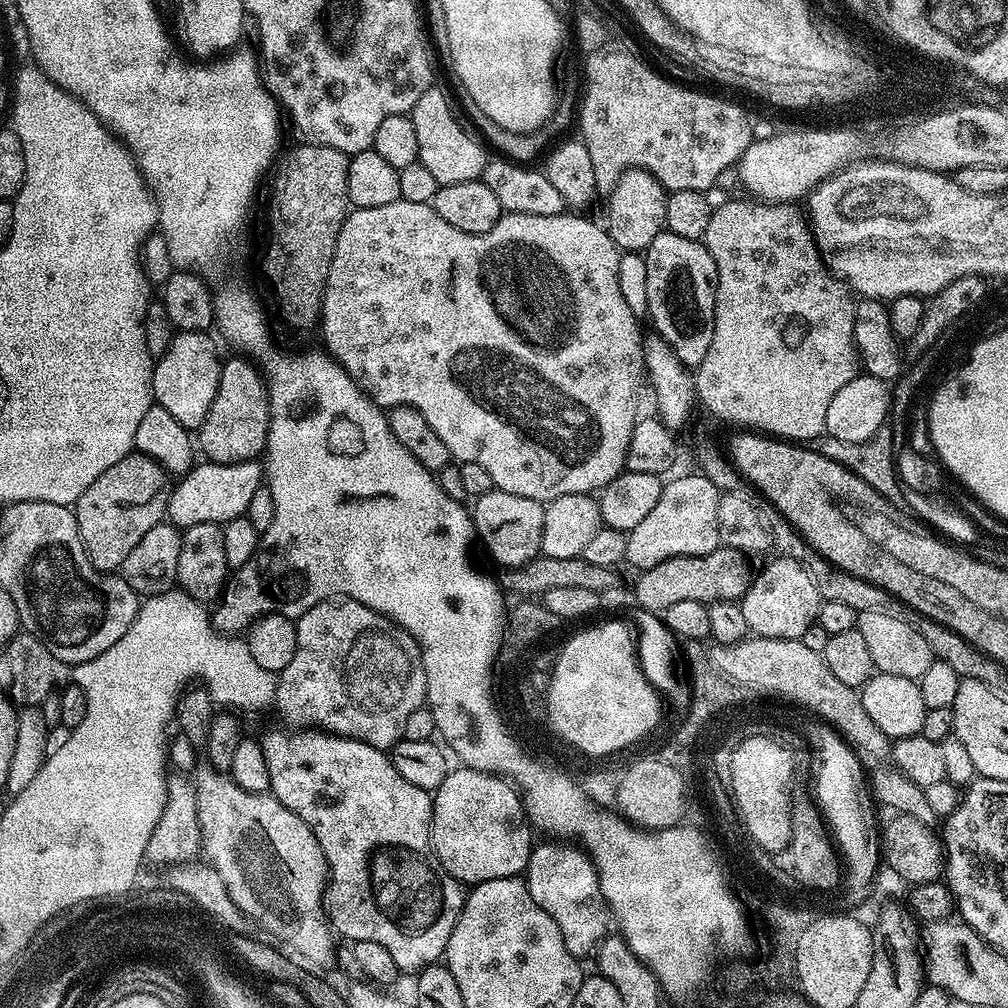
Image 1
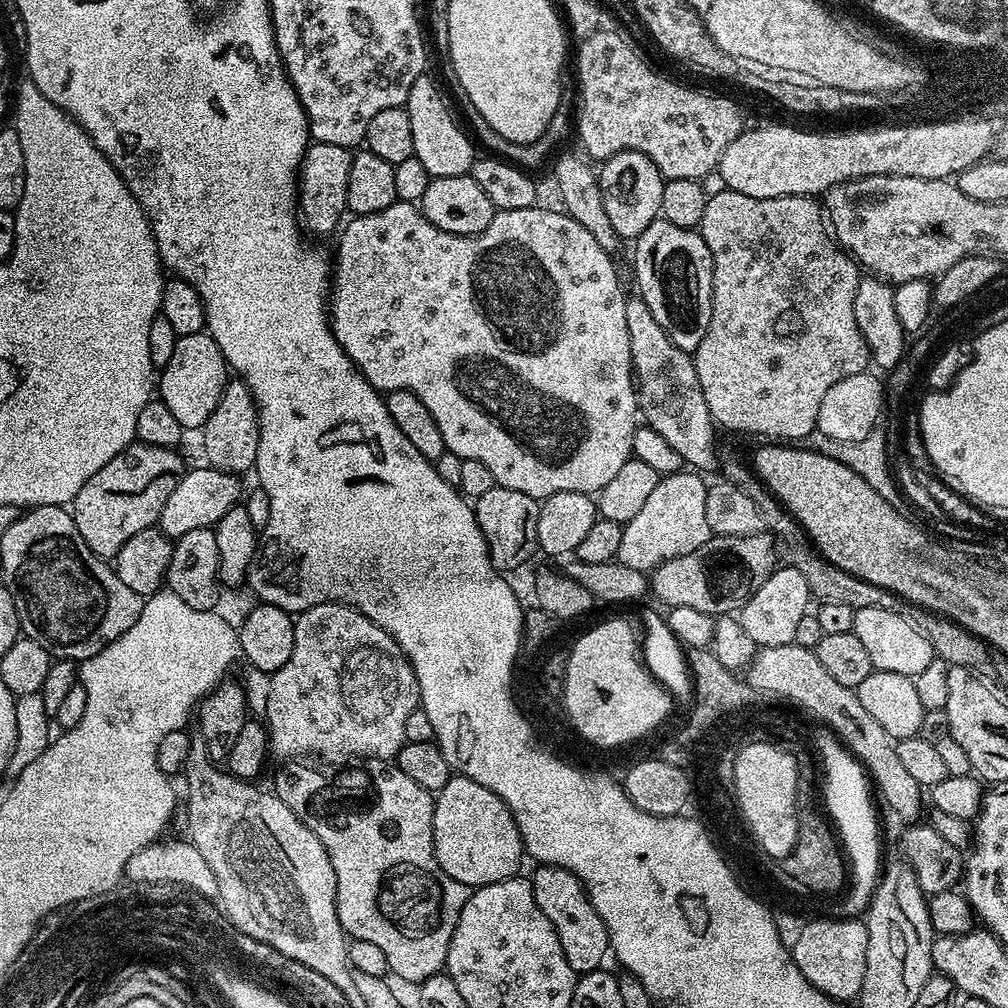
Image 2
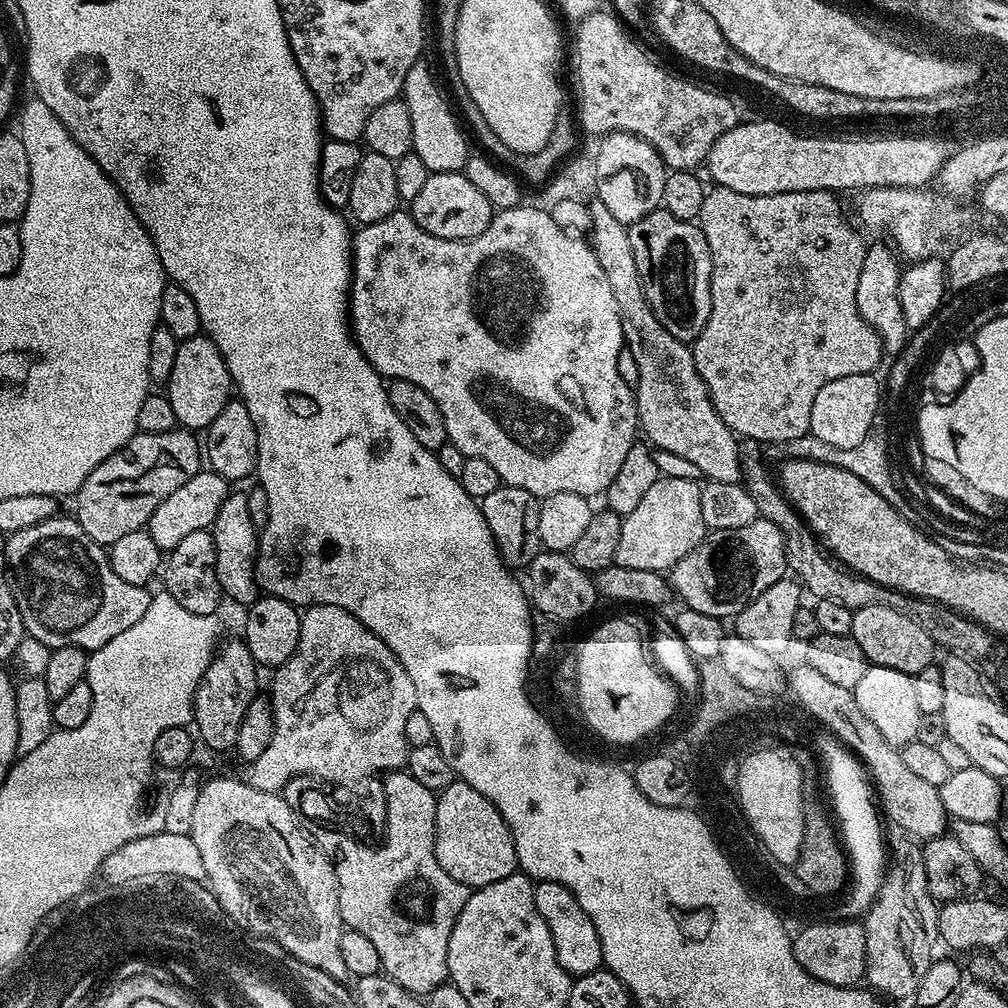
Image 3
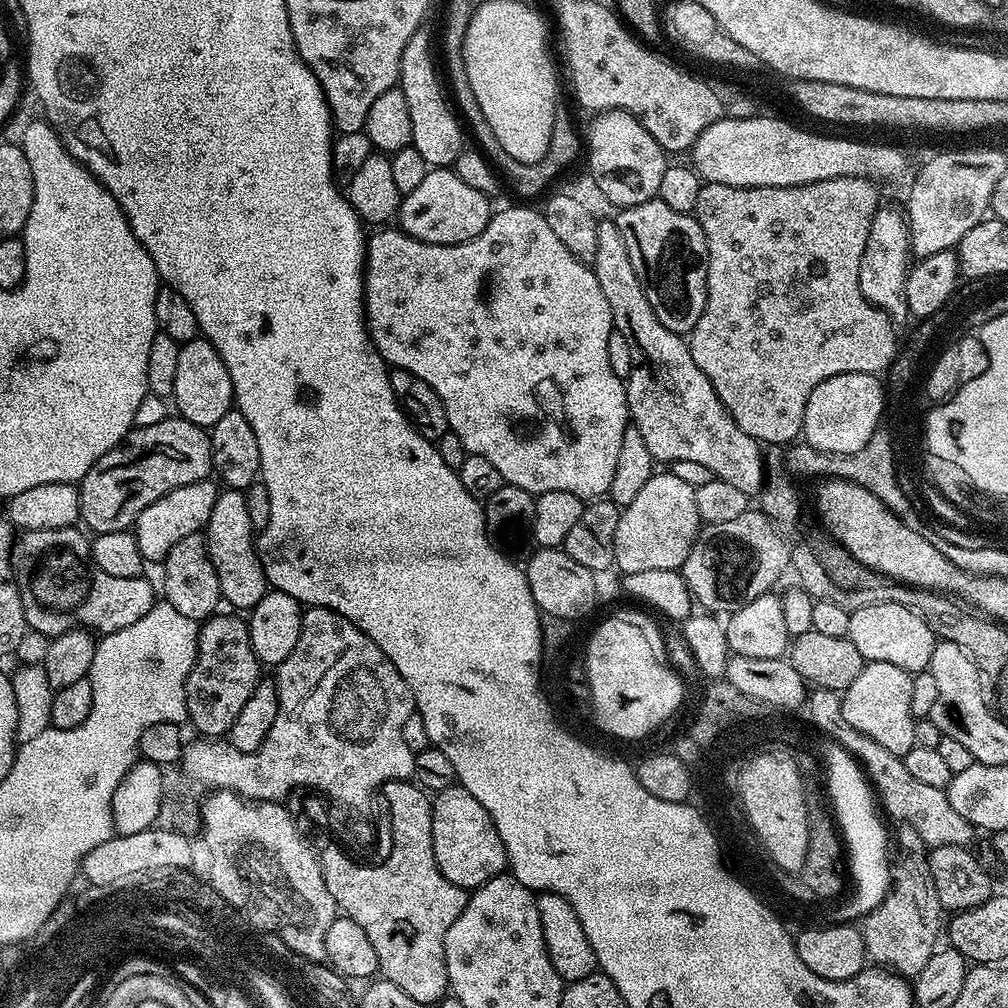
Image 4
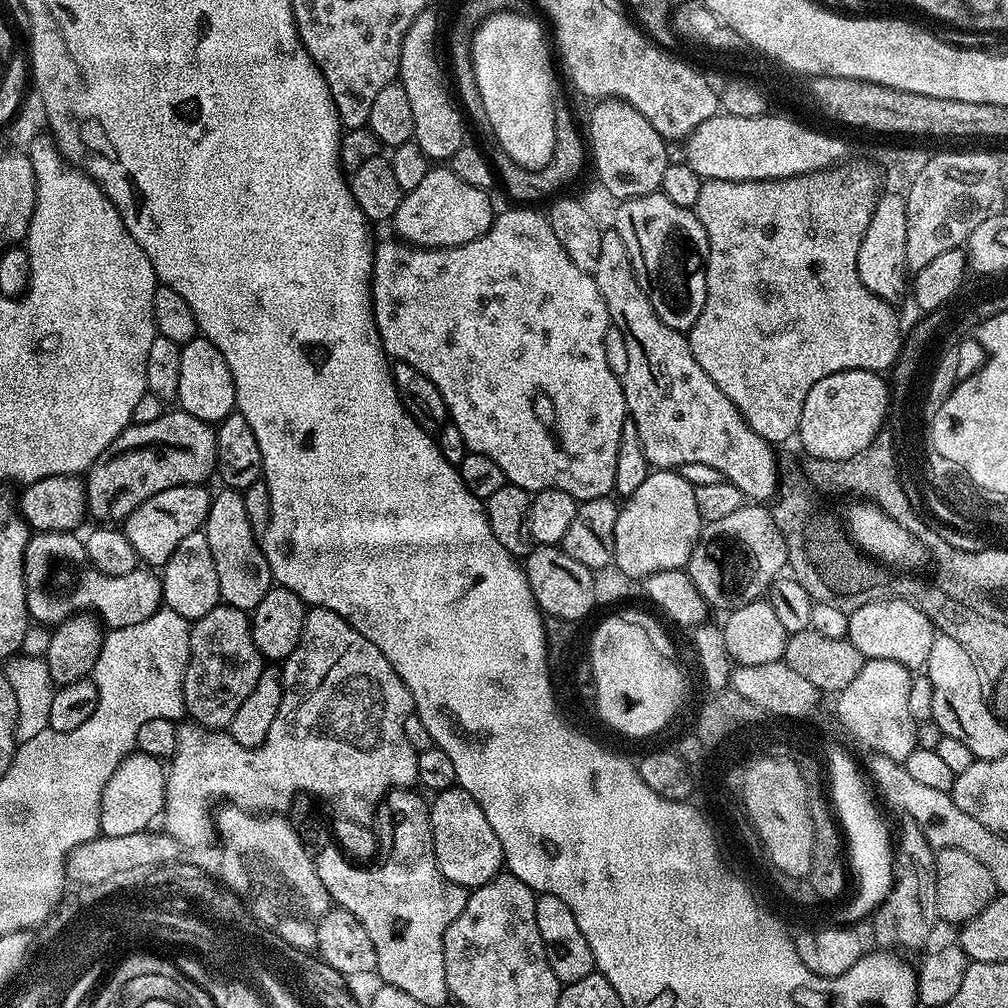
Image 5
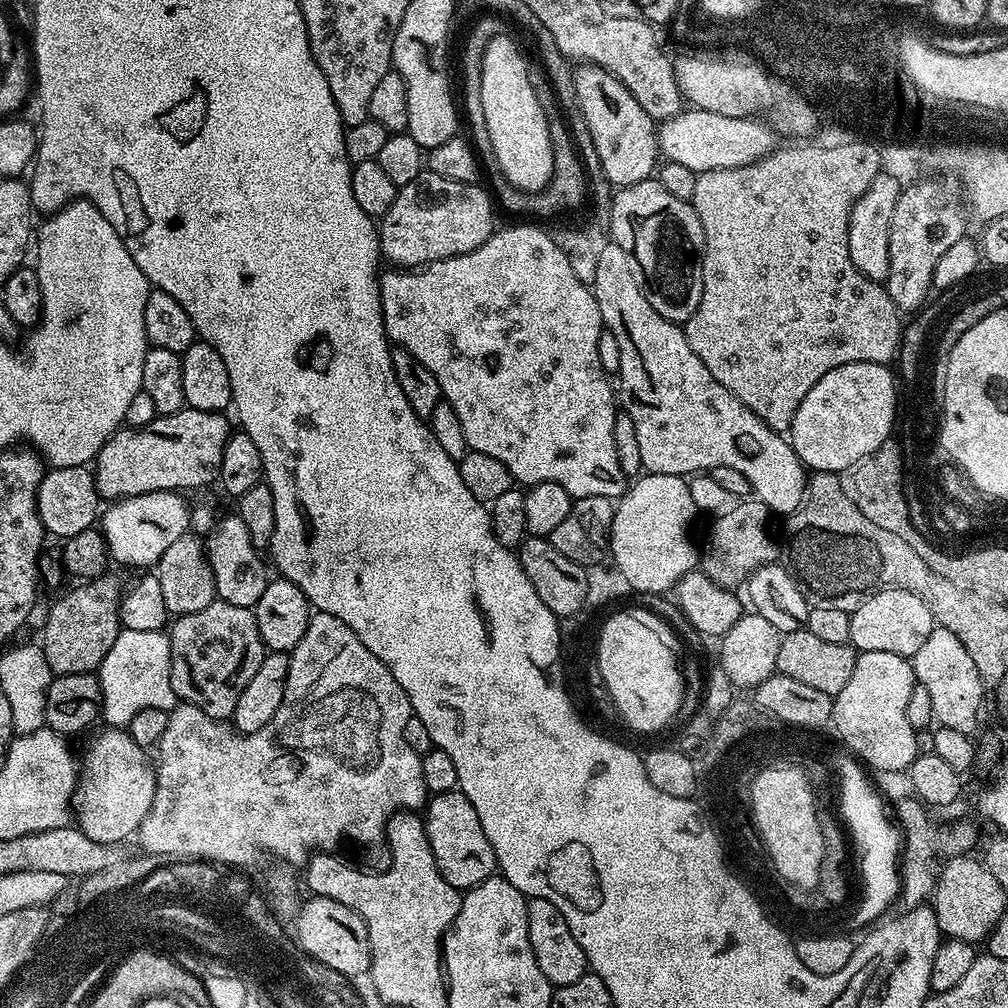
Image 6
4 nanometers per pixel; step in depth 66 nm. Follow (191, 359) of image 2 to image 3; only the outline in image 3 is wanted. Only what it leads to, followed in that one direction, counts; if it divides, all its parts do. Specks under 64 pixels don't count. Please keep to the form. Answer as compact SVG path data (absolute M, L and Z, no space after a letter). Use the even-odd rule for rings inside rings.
M203 334L177 343L174 370L170 370L166 388L174 418L177 425L184 430L207 430L234 396L234 385L226 370L226 362L218 346L214 346L209 336Z

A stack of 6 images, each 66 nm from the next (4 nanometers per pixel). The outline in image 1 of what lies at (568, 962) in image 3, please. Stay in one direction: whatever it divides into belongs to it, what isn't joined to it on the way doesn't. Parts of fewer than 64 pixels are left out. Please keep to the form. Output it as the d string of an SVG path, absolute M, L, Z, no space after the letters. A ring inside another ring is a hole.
M564 842L544 843L548 844L537 843L528 859L526 883L530 898L554 918L558 930L562 930L562 942L566 942L566 950L570 950L572 956L591 957L610 932L608 903L604 901L596 868L577 847Z

